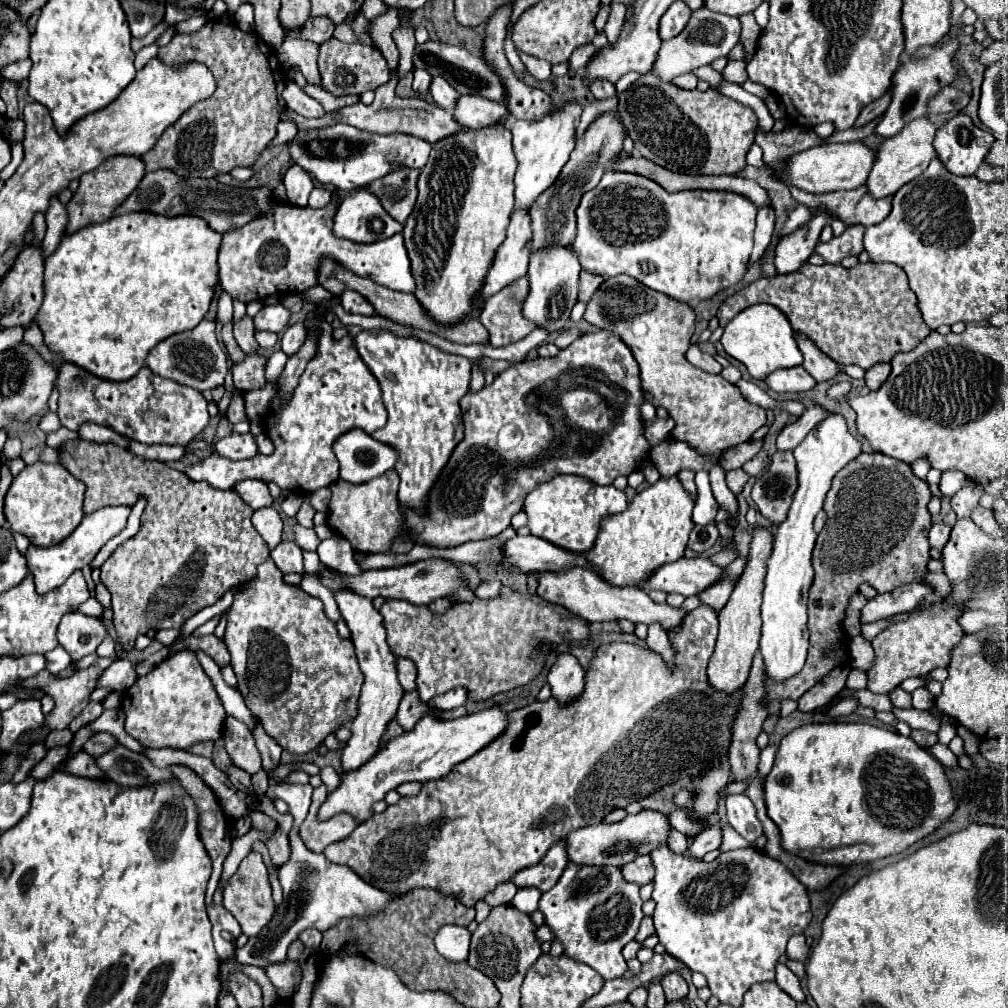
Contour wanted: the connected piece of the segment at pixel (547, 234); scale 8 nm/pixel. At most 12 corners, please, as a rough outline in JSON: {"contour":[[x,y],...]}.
{"contour":[[599,116],[529,210],[533,252],[571,244],[575,208],[621,152],[623,124]]}

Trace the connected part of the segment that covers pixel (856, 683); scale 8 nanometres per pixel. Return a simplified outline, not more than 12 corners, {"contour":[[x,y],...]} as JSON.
{"contour":[[851,668],[847,688],[863,690],[867,686],[867,674]]}

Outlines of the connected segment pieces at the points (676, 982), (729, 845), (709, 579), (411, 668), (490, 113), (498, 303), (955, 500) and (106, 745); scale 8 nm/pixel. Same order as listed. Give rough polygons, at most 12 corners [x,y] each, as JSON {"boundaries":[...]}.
{"boundaries":[[[669,972],[661,978],[667,1000],[687,996],[681,974]],[[731,826],[723,828],[721,852],[749,846]],[[681,558],[645,578],[643,590],[697,596],[723,578],[707,558]],[[397,658],[403,690],[415,688],[417,668],[409,658]],[[459,96],[453,118],[465,128],[505,122],[505,104]],[[527,276],[481,310],[495,348],[523,340],[537,326],[521,316]],[[969,482],[951,498],[957,520],[969,520],[983,488]],[[95,732],[83,750],[101,756],[117,740],[107,732]]]}

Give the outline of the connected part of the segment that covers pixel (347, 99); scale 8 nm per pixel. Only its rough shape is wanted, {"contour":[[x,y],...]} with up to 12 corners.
{"contour":[[307,84],[305,92],[327,112],[359,102],[358,95],[335,97]]}

